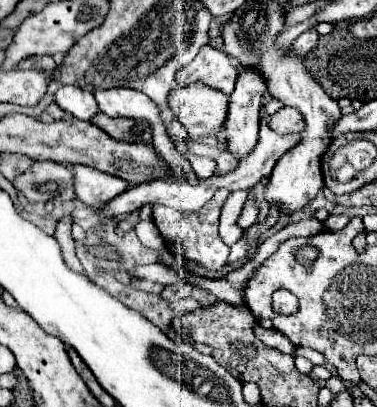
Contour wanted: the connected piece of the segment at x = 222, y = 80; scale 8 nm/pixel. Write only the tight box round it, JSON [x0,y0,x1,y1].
[177,45,237,95]

